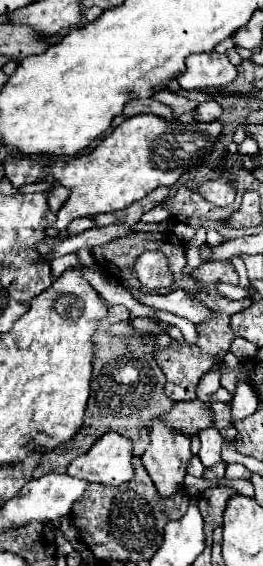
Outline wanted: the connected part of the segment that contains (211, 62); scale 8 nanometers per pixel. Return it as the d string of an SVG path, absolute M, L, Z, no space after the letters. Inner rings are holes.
M200 53L186 59L186 71L178 77L182 89L200 89L208 85L226 87L236 79L236 67L220 53Z

